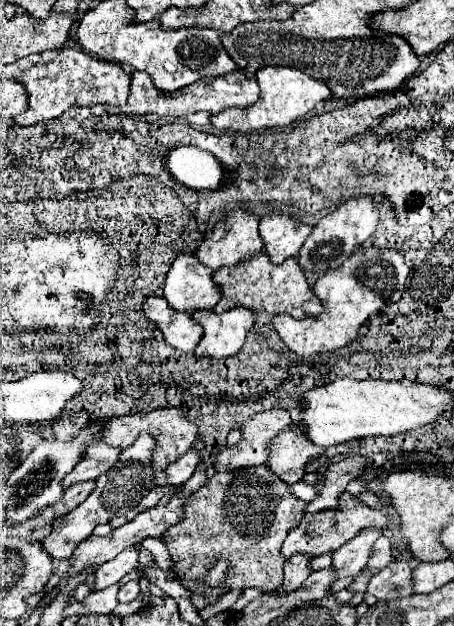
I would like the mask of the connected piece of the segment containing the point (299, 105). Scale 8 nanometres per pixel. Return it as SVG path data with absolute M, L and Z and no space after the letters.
M270 65L258 71L258 87L260 87L260 97L254 105L246 107L246 111L222 111L220 115L212 115L210 117L212 125L216 129L232 129L232 131L256 131L256 129L268 129L268 127L284 127L300 119L302 115L308 115L318 105L318 101L324 101L332 95L326 83L312 79L300 69L278 67L278 65Z

